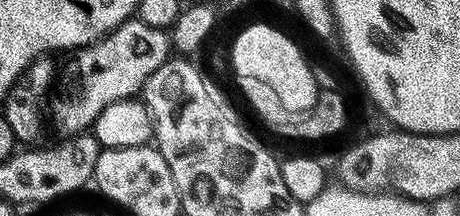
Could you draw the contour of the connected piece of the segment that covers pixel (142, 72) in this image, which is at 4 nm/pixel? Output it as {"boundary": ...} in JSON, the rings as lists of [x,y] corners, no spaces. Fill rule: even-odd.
{"boundary":[[[139,17],[127,19],[88,47],[73,50],[67,56],[64,72],[58,75],[57,125],[68,131],[64,133],[87,132],[107,106],[133,98],[154,69],[167,63],[172,54],[171,34],[165,28],[146,25]]]}

